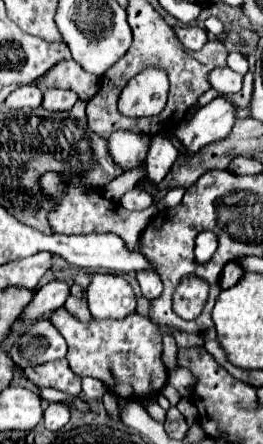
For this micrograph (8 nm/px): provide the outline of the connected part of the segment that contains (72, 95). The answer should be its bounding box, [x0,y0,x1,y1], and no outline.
[42,88,78,112]

